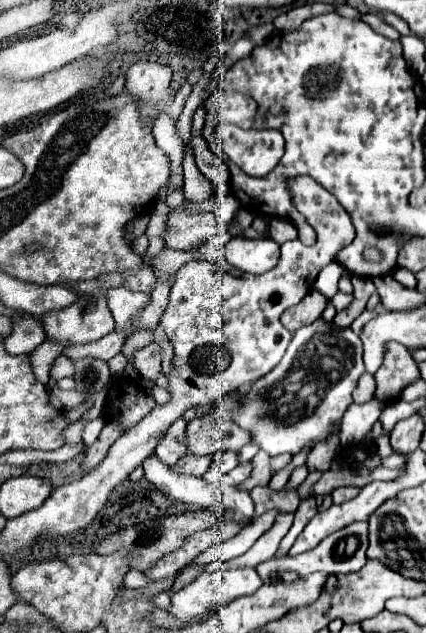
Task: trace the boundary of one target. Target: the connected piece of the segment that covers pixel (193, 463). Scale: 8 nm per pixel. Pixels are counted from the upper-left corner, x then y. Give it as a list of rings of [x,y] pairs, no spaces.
[[[183,456],[171,470],[179,474],[191,474],[191,476],[203,476],[207,468],[211,466],[211,456]]]

